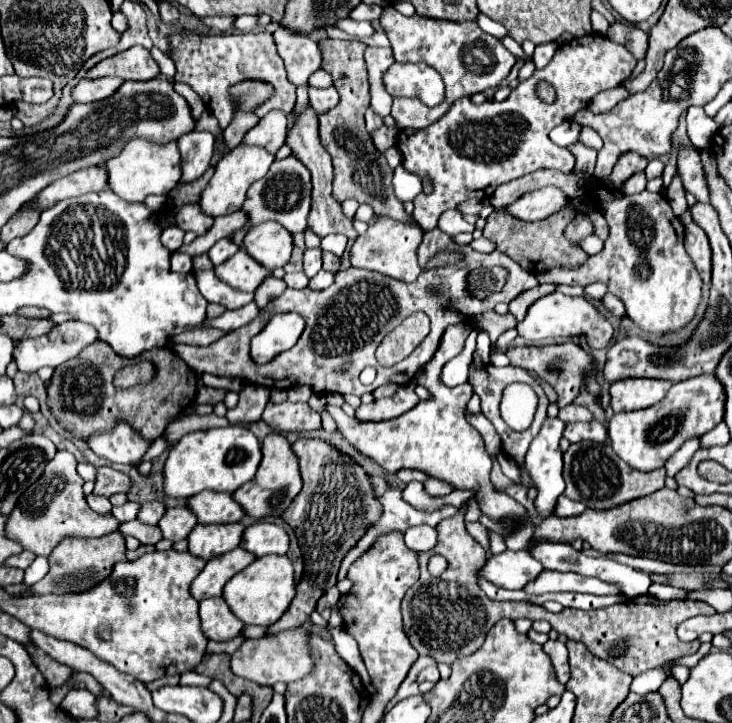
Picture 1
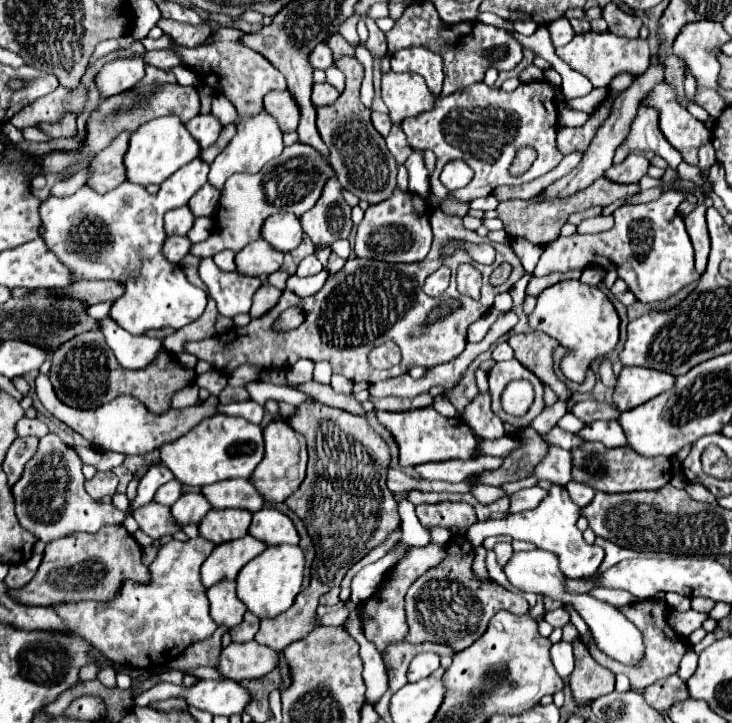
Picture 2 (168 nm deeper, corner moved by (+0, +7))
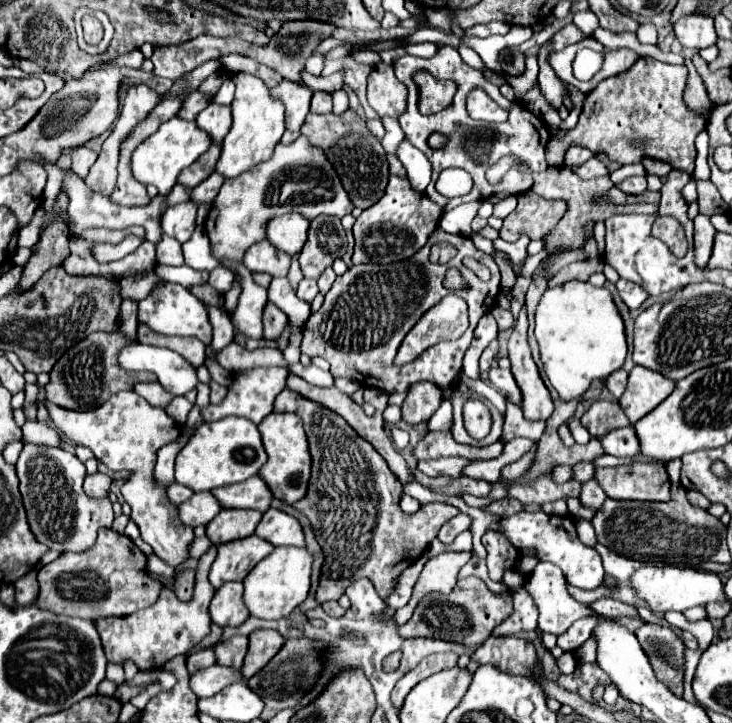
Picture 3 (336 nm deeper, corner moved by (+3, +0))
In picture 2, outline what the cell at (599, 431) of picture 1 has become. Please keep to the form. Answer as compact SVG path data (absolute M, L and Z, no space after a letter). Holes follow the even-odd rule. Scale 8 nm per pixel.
M594 421L594 423L584 425L576 435L584 441L600 441L606 447L626 445L626 437L618 421Z

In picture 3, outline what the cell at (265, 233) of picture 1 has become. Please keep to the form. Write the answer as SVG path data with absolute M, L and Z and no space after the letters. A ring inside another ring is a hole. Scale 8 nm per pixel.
M283 214L269 222L267 226L267 238L273 242L277 250L283 250L287 254L297 254L305 240L307 240L309 220L301 214Z

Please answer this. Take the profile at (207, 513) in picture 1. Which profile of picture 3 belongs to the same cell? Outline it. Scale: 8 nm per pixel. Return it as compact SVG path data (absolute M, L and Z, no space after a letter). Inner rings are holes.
M247 478L241 484L223 486L221 490L211 490L215 498L219 498L223 508L253 508L253 510L269 510L273 494L269 486L259 478Z

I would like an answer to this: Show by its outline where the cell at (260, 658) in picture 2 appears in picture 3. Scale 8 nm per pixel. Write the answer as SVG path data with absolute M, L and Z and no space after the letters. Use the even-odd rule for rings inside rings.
M215 664L215 666L201 668L195 674L191 674L189 688L193 690L193 694L197 698L209 698L209 696L221 692L225 686L229 686L233 682L241 682L241 680L243 680L241 672Z

